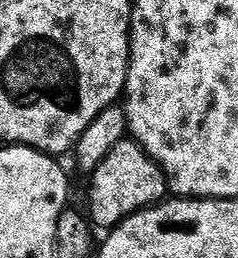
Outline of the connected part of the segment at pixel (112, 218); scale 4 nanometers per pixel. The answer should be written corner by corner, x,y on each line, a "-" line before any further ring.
125,139
112,149
104,161
92,172
90,179
89,218
95,228
113,229
137,211
160,203
168,193
162,169
132,139

